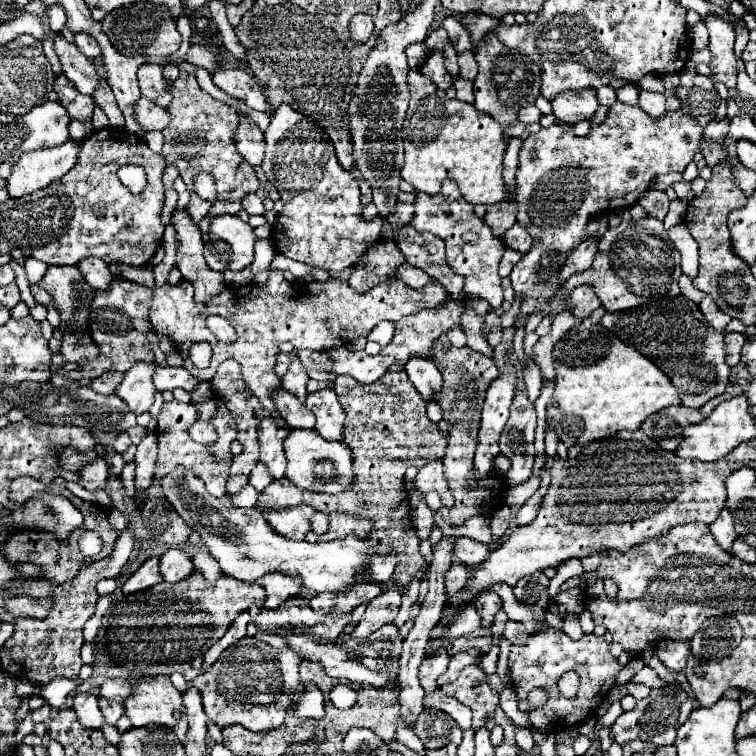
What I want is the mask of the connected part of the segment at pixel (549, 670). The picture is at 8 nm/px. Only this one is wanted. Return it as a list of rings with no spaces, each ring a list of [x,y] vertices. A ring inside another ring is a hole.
[[[555,628],[533,634],[525,646],[513,646],[511,654],[509,654],[509,674],[513,680],[513,688],[519,696],[519,708],[523,712],[527,712],[533,728],[545,730],[549,734],[567,730],[567,728],[591,718],[595,714],[597,706],[605,700],[609,688],[615,684],[615,676],[619,670],[621,670],[621,664],[617,662],[615,656],[611,656],[609,646],[603,636],[585,634],[581,640],[572,640],[563,630],[555,630]],[[567,670],[575,670],[581,680],[579,690],[573,698],[565,698],[557,688],[557,680]],[[533,688],[547,690],[549,698],[541,708],[529,710],[527,694]]]

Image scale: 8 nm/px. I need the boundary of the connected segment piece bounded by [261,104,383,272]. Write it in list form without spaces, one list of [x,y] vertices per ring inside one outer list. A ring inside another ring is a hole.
[[[281,104],[271,116],[271,124],[265,130],[265,158],[261,162],[261,168],[267,180],[277,188],[277,192],[281,194],[281,202],[285,204],[285,208],[279,212],[279,218],[273,224],[271,240],[275,242],[277,252],[285,254],[287,258],[321,270],[341,272],[345,268],[355,266],[367,250],[367,244],[379,238],[383,220],[381,216],[377,216],[375,222],[367,222],[361,216],[359,184],[351,172],[339,166],[333,142],[329,140],[327,132],[319,124],[315,124],[315,120],[309,120],[301,112],[293,110],[289,104]]]

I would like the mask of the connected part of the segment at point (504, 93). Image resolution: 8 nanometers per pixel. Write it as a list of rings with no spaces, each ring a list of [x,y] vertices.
[[[485,34],[483,40],[479,40],[473,46],[473,54],[479,66],[479,74],[473,82],[475,84],[475,108],[493,116],[505,130],[509,124],[517,122],[519,108],[533,104],[535,98],[539,96],[541,68],[529,56],[521,54],[519,50],[507,48],[491,34]]]

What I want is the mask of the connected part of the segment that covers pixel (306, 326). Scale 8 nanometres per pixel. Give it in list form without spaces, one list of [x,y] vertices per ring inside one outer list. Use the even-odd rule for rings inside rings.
[[[271,270],[269,278],[265,282],[265,286],[255,286],[251,290],[243,290],[243,286],[231,286],[229,292],[227,288],[211,302],[207,302],[207,308],[215,308],[215,312],[211,315],[220,316],[231,322],[231,326],[235,328],[235,342],[231,344],[223,344],[223,342],[211,342],[213,346],[213,358],[209,368],[199,370],[193,366],[193,362],[189,360],[189,346],[193,342],[187,340],[175,340],[177,348],[183,356],[183,366],[199,380],[211,380],[215,376],[215,370],[221,362],[225,360],[235,360],[241,364],[243,370],[243,378],[247,382],[247,386],[251,388],[251,392],[261,400],[261,404],[267,408],[269,416],[275,416],[275,420],[279,420],[281,424],[285,422],[279,412],[275,412],[275,404],[271,400],[271,392],[275,388],[281,386],[277,374],[275,374],[275,360],[279,354],[279,336],[275,336],[277,324],[287,324],[287,342],[291,342],[295,346],[295,350],[299,348],[307,348],[307,350],[331,350],[337,346],[345,346],[349,342],[353,342],[355,338],[367,338],[369,332],[383,320],[389,322],[397,322],[407,314],[413,314],[417,310],[423,308],[441,308],[447,300],[447,290],[437,282],[431,280],[427,286],[423,286],[421,290],[413,290],[407,288],[407,284],[403,284],[401,280],[395,280],[395,276],[383,280],[379,286],[359,294],[353,288],[349,288],[347,280],[339,280],[339,278],[329,278],[327,282],[303,282],[303,284],[295,284],[295,282],[287,282],[281,270]],[[243,344],[245,346],[263,346],[263,352],[243,352]]]

